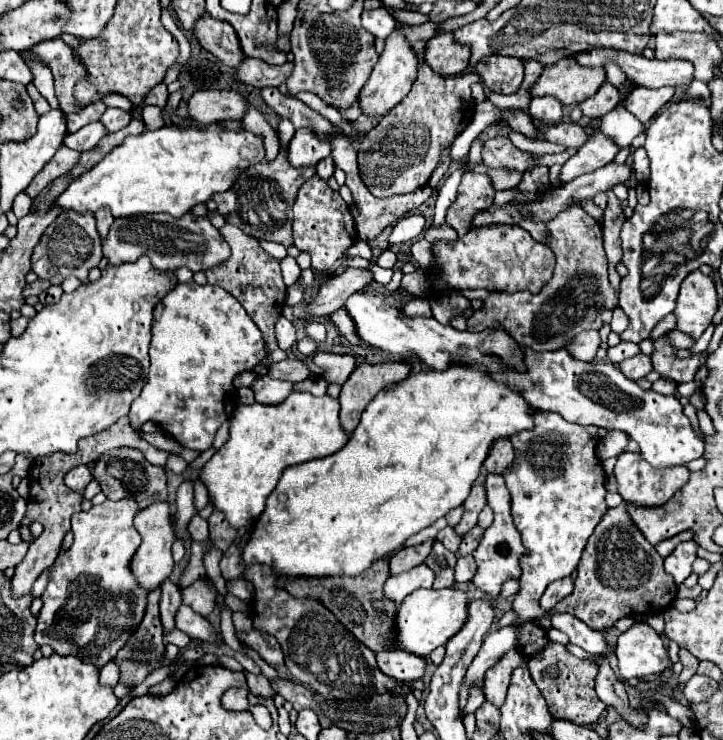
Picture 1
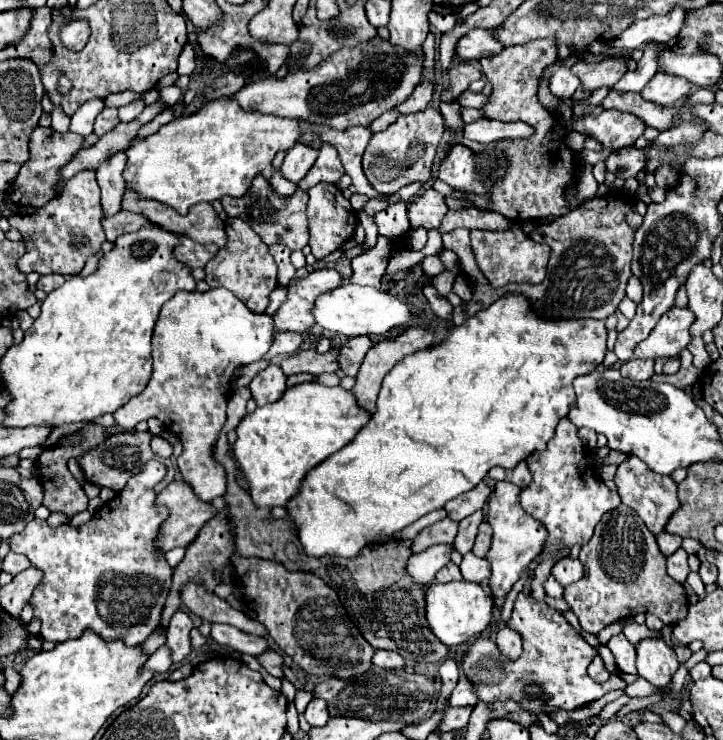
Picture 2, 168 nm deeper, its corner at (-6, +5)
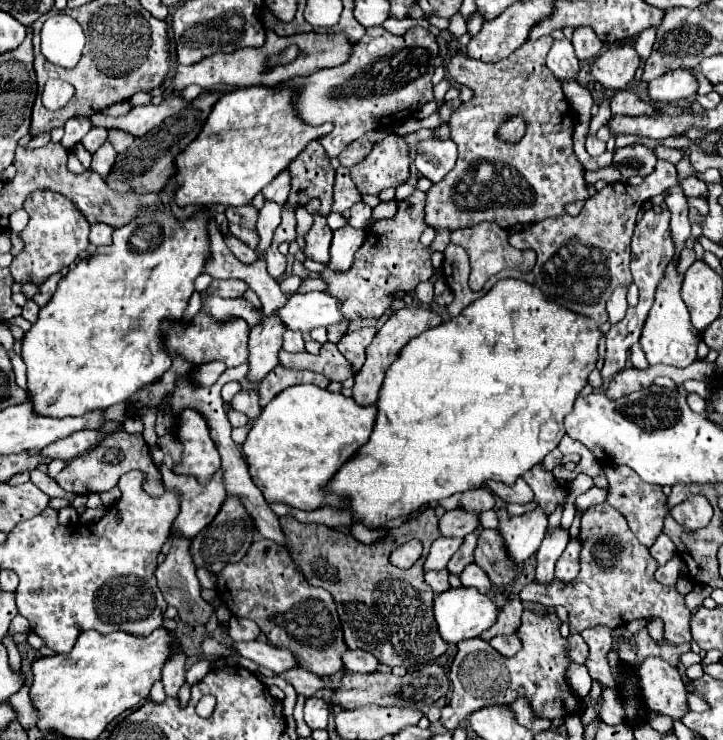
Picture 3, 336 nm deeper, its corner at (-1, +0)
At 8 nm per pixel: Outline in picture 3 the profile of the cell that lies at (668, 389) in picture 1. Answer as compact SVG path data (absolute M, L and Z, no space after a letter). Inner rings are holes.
M635 344L633 350L631 350L631 364L633 364L635 368L641 368L641 370L645 370L645 368L649 366L649 362L647 362L643 350L639 348L639 344Z

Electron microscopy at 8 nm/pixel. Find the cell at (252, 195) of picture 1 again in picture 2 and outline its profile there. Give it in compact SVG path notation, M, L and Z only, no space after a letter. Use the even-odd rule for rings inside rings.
M258 175L258 177L254 177L252 187L248 189L248 193L244 197L240 197L240 199L224 197L222 205L224 205L224 211L228 213L228 217L238 217L238 219L250 223L250 227L260 235L260 239L266 245L284 241L284 245L288 245L292 251L296 251L296 249L302 249L304 245L308 245L308 239L310 239L306 201L308 201L308 193L302 189L298 189L290 199L280 199L272 191L270 183L262 175Z

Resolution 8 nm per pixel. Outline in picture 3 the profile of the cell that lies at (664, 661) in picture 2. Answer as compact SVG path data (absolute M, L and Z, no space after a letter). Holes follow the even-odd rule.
M645 658L639 664L639 688L643 690L643 702L647 702L647 708L661 712L671 718L683 718L687 708L687 690L681 680L681 674L677 668L673 668L663 658Z

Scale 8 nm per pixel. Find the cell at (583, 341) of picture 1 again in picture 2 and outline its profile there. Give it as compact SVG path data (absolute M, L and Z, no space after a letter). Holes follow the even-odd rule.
M506 293L500 299L496 299L488 309L478 311L474 317L466 319L460 327L452 327L448 337L444 337L440 343L434 343L428 349L416 351L406 355L400 363L394 365L394 369L384 377L382 389L378 395L378 405L376 413L368 421L364 429L354 437L352 443L342 447L338 453L328 457L324 463L314 467L302 481L302 491L288 501L286 509L292 521L296 521L300 541L304 545L304 551L312 557L322 557L322 555L340 555L340 557L356 557L360 549L366 545L374 545L378 541L386 541L412 521L420 519L422 515L444 507L446 501L474 489L492 467L504 467L504 469L514 469L520 461L524 461L528 455L536 451L544 451L546 443L554 437L554 429L560 419L568 415L568 411L576 405L572 381L580 375L592 373L604 359L606 355L606 327L604 321L598 319L544 319L540 317L530 301L522 293Z

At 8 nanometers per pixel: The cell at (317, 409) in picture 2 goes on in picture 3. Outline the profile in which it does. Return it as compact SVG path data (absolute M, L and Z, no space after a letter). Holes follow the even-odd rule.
M299 384L283 390L263 408L261 416L251 422L247 440L241 446L255 486L263 492L269 504L281 502L299 510L315 510L319 506L339 508L341 500L335 494L321 492L321 486L327 484L327 480L331 480L331 476L339 470L339 466L347 462L357 452L357 448L369 440L375 414L377 414L375 406L367 408L357 406L353 398L333 394L313 384Z

